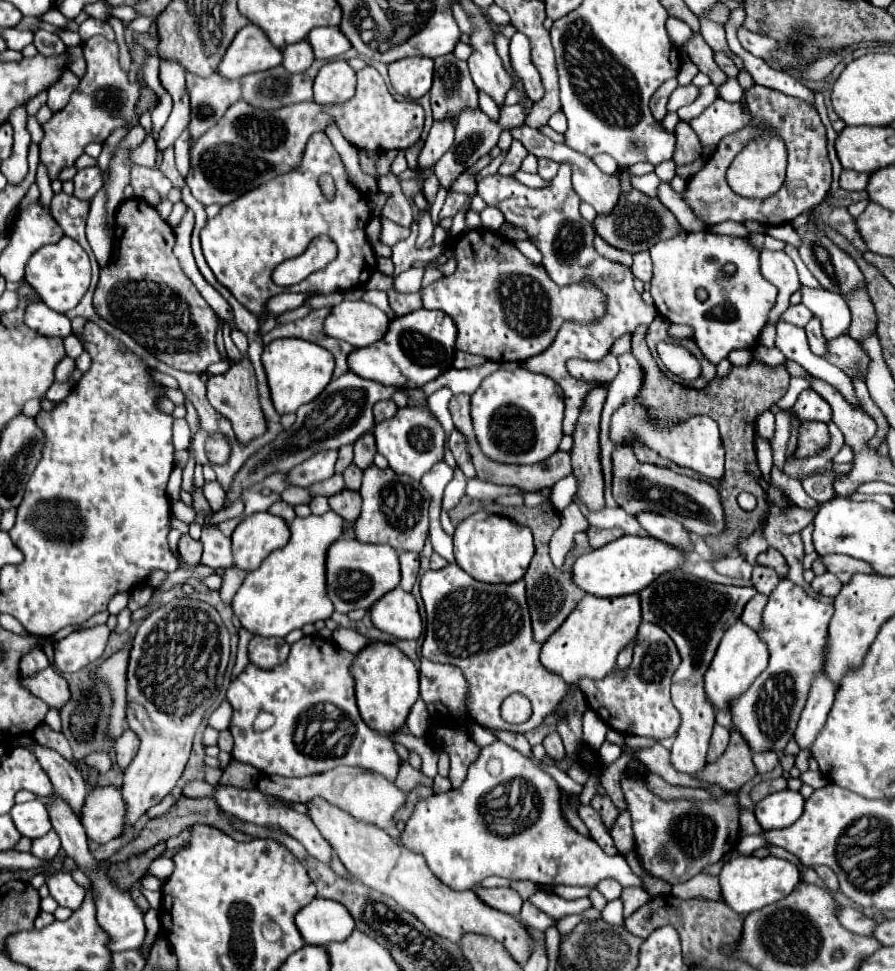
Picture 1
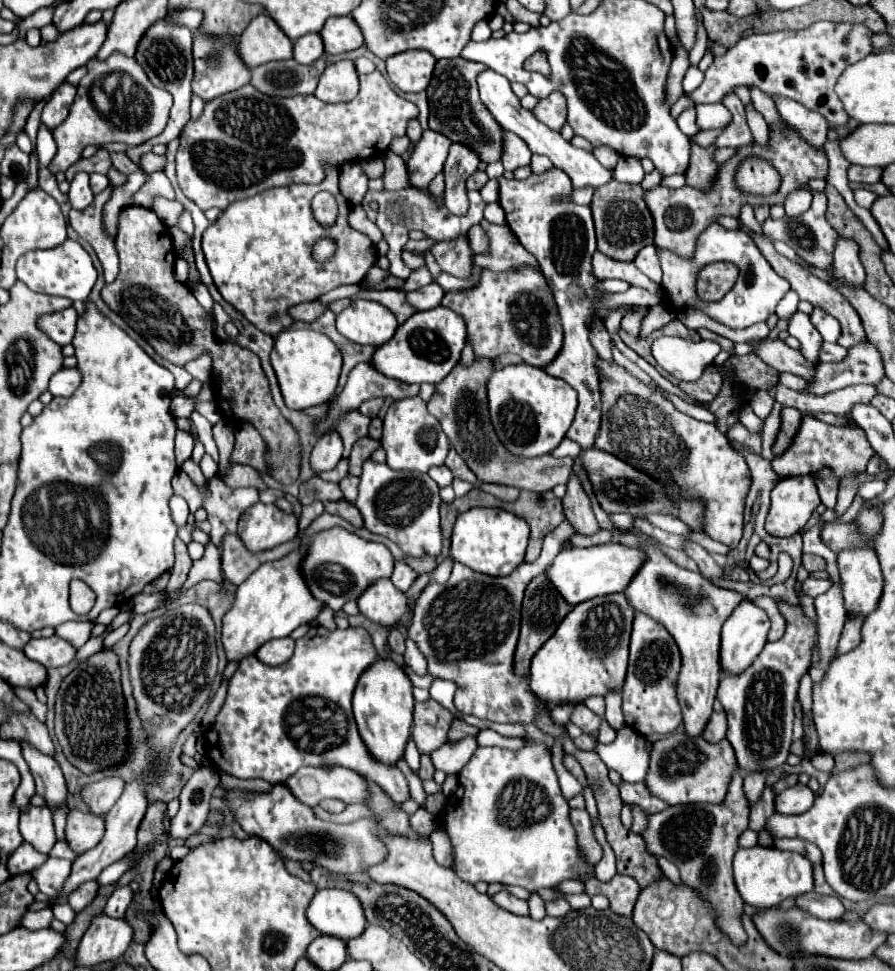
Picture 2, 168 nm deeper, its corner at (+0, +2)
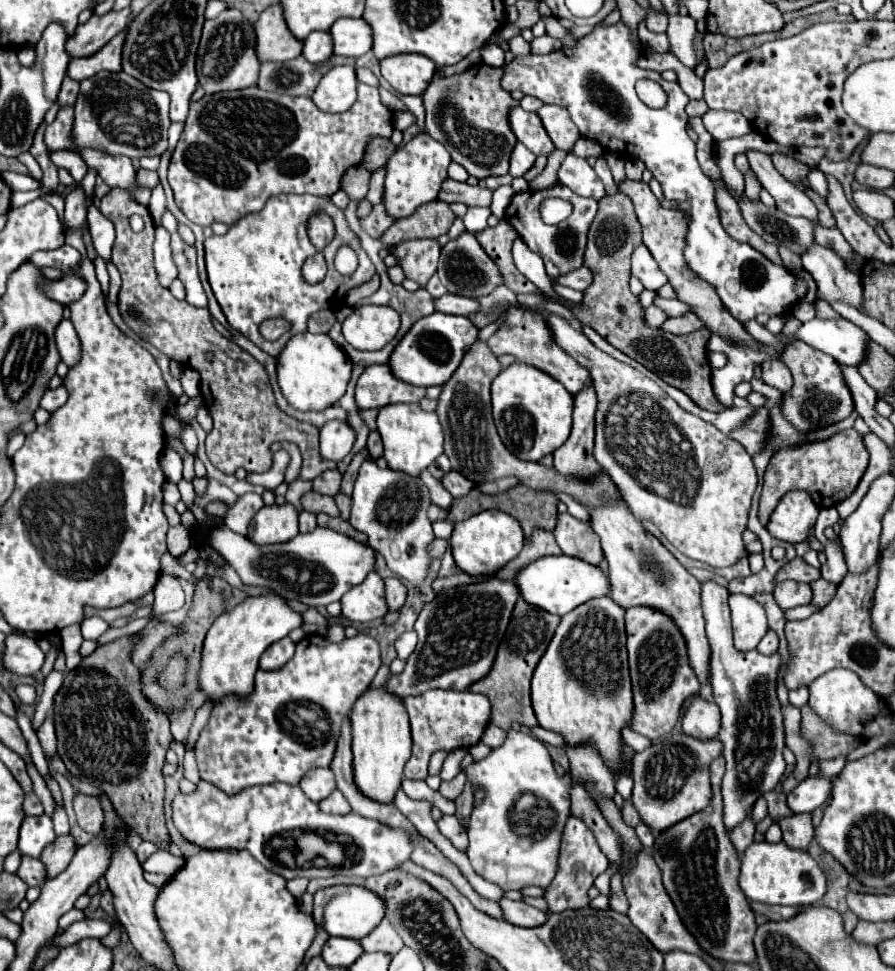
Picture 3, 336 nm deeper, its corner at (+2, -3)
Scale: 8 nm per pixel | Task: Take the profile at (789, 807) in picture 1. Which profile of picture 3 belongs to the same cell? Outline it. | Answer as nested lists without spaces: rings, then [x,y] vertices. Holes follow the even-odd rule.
[[[816,774],[800,782],[800,786],[796,786],[788,794],[788,806],[792,808],[794,814],[812,812],[818,806],[822,806],[830,794],[832,794],[832,778]]]

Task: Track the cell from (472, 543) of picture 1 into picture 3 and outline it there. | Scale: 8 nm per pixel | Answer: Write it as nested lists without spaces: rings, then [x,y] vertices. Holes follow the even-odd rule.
[[[480,512],[474,518],[468,518],[466,522],[456,522],[450,538],[452,556],[456,564],[470,576],[482,576],[500,570],[504,564],[518,556],[522,544],[522,528],[518,526],[518,520],[510,518],[510,514],[506,512]]]

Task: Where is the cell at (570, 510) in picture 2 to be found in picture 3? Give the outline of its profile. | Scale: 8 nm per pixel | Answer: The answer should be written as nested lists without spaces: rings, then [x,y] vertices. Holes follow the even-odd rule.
[[[558,514],[558,524],[554,530],[556,542],[566,556],[580,558],[590,564],[600,564],[604,560],[600,538],[590,530],[588,522],[580,522],[578,518],[566,514]]]

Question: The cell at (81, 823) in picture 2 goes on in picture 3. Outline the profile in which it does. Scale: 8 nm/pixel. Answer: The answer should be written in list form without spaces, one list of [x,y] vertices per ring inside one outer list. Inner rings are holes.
[[[70,834],[58,836],[50,846],[46,846],[46,850],[42,850],[42,858],[40,858],[46,866],[46,876],[54,878],[60,872],[64,872],[72,860],[74,852],[76,852],[76,846],[74,846],[74,838]]]

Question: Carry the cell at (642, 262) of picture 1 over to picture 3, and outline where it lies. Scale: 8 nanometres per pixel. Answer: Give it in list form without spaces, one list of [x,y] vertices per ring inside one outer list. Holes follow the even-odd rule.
[[[640,244],[632,254],[632,274],[644,284],[646,290],[654,292],[668,282],[666,274],[662,274],[662,270],[658,268],[658,264],[654,262],[652,254],[646,250],[644,244]]]

